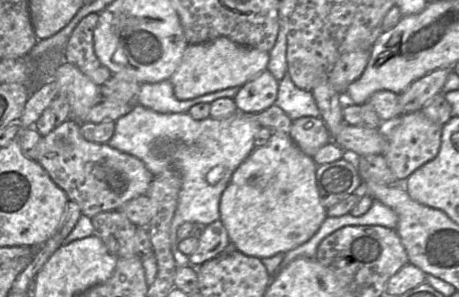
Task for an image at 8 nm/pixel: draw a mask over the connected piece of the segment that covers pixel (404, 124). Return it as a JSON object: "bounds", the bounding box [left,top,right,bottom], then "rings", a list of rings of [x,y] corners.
{"bounds":[382,110,442,183],"rings":[[[421,110],[401,115],[393,123],[386,124],[386,128],[388,148],[382,155],[399,182],[404,183],[415,170],[437,156],[441,145],[442,126],[429,120]]]}

